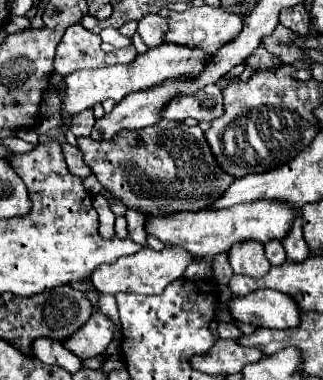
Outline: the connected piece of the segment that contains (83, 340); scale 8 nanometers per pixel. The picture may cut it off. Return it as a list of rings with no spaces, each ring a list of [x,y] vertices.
[[[94,312],[90,320],[78,332],[74,332],[70,340],[64,340],[62,344],[66,350],[74,352],[80,360],[94,358],[108,348],[114,330],[116,326],[102,312]]]

